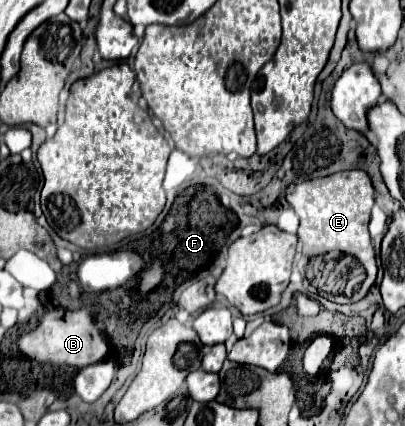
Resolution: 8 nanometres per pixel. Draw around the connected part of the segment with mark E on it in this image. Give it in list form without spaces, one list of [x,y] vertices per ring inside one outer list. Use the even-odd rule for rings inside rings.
[[[347,170],[325,178],[308,178],[289,184],[285,196],[301,220],[297,236],[303,256],[307,256],[307,260],[327,256],[327,268],[315,268],[315,272],[311,272],[311,268],[303,268],[301,274],[307,292],[337,304],[353,304],[361,300],[377,276],[375,252],[367,230],[375,190],[367,172]]]

